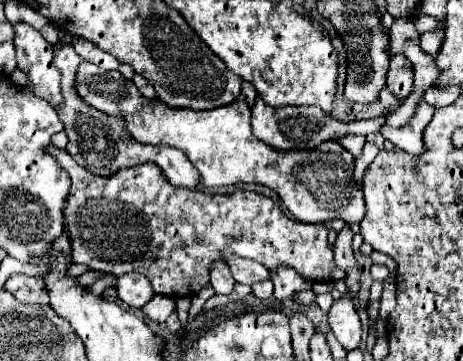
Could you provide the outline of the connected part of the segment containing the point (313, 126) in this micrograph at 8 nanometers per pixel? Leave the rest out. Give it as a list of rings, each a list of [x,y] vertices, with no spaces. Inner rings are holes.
[[[261,99],[255,101],[253,105],[253,121],[251,129],[253,135],[267,143],[269,147],[277,151],[293,151],[293,149],[317,149],[323,141],[333,141],[341,139],[345,135],[369,135],[379,131],[379,127],[385,123],[385,113],[379,119],[371,121],[353,121],[353,123],[341,123],[333,119],[329,113],[323,113],[317,106],[283,106],[267,107]],[[327,119],[327,123],[325,123]]]

